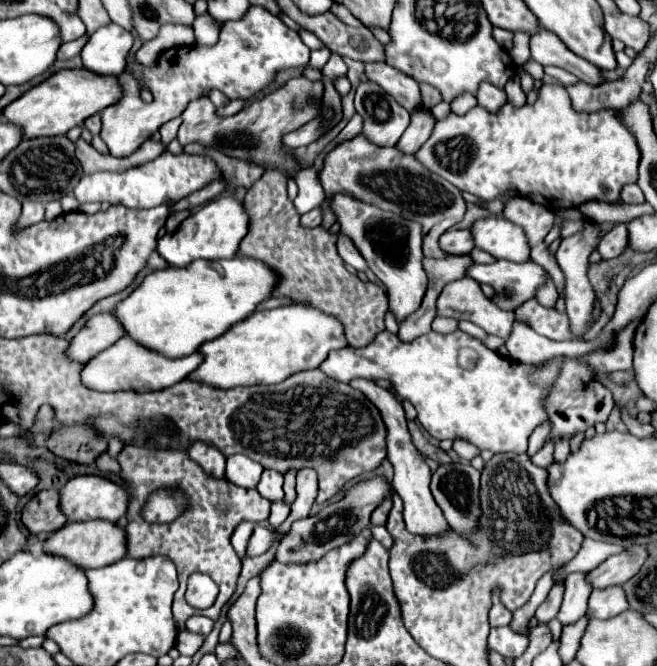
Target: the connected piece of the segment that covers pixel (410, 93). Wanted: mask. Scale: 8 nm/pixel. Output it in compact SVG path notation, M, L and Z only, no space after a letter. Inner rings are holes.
M386 62L366 64L364 72L366 72L368 80L376 82L378 86L382 86L408 112L412 112L418 106L422 106L418 82L414 78L408 78L408 74L404 74L404 72L400 72L400 70L392 68L392 66L388 66Z

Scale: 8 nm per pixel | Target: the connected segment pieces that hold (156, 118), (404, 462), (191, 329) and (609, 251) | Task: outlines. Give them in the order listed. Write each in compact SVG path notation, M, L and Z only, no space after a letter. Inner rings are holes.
M250 6L242 20L224 22L224 30L216 46L182 46L178 50L166 50L152 68L142 68L130 56L128 66L132 66L134 72L120 74L124 98L116 106L104 108L100 112L100 136L112 156L128 156L164 122L180 116L188 102L206 96L210 88L222 90L228 98L250 98L264 86L268 86L278 70L304 66L308 62L308 56L310 50L302 44L298 32L290 30L278 16L270 14L266 8ZM140 84L146 84L152 90L154 102L142 102Z
M356 378L356 380L350 382L350 386L360 390L380 410L380 414L384 418L384 424L388 428L388 460L394 464L392 486L394 486L394 492L404 500L404 520L406 520L408 532L418 534L418 536L426 536L426 538L438 538L438 536L448 534L450 526L448 526L442 510L438 508L438 504L434 502L432 492L430 492L430 468L428 468L424 456L412 444L402 404L388 390L380 388L374 380Z
M198 260L194 266L170 266L148 274L144 282L116 306L114 314L126 334L136 342L168 358L180 358L196 352L204 342L222 336L236 322L250 316L260 302L272 296L276 286L276 272L260 260Z
M616 224L610 232L606 232L598 244L598 252L602 254L604 260L612 260L624 254L628 248L628 226L626 224Z

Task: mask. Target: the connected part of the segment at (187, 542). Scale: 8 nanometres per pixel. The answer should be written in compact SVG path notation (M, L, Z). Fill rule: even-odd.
M126 444L120 454L118 462L122 466L122 480L130 490L130 506L128 506L128 556L130 558L148 558L152 554L168 556L178 568L180 588L174 596L174 622L178 630L184 630L184 622L194 616L202 614L212 620L218 620L224 604L232 598L236 590L236 582L242 570L240 556L234 552L230 544L230 536L234 528L242 520L266 520L270 514L270 502L260 496L256 488L240 488L228 482L226 478L212 478L186 456L186 450L156 450L156 448L140 448L134 444ZM158 488L188 488L188 510L184 510L176 520L168 524L150 524L142 518L142 508L148 496ZM194 572L208 574L220 588L216 602L210 608L198 610L192 608L184 594L188 576Z

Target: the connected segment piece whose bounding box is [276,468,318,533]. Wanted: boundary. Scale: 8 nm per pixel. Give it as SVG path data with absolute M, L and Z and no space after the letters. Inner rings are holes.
M302 468L296 474L296 500L292 504L290 516L276 530L279 533L287 533L294 520L306 518L310 514L310 508L316 500L316 490L318 490L318 480L316 480L316 472L312 468Z

